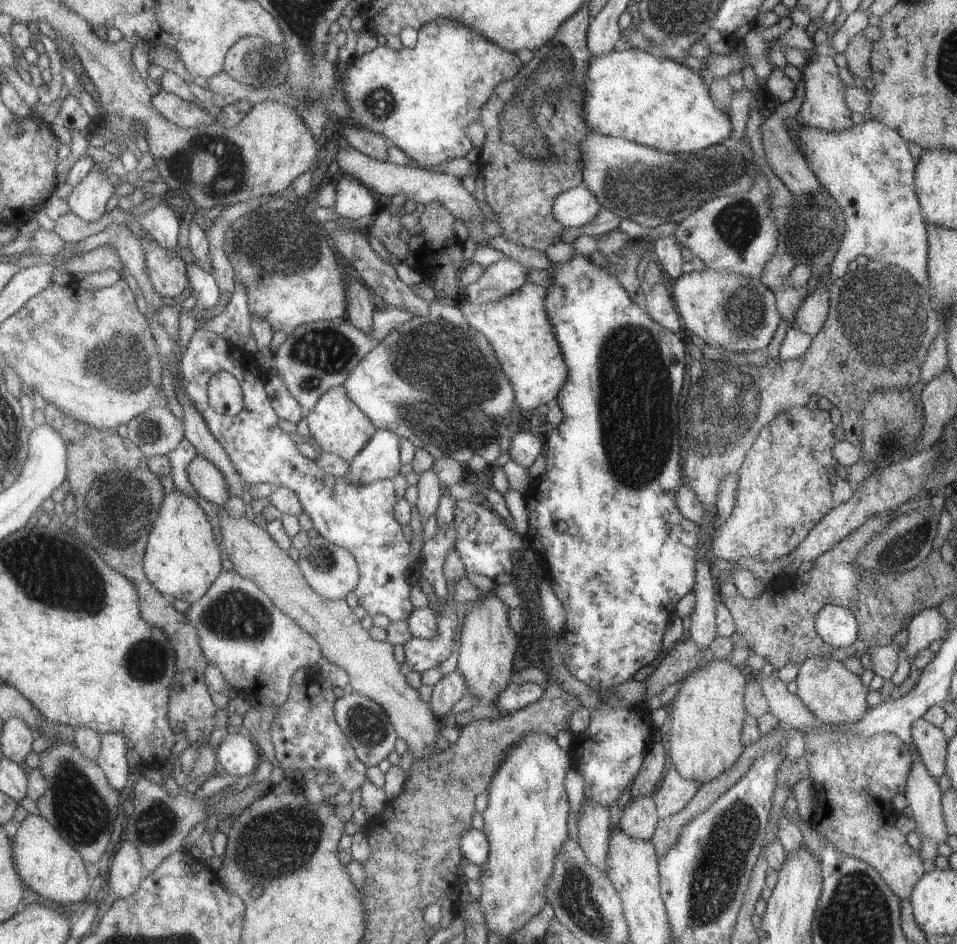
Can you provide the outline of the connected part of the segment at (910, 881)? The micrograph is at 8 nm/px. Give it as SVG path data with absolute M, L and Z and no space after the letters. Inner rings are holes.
M777 670L763 677L752 672L747 680L758 685L768 703L769 713L779 723L803 734L804 756L810 773L808 778L816 801L808 821L822 843L831 844L831 848L849 858L865 862L879 872L893 894L901 900L908 900L915 884L928 870L919 859L918 852L907 844L909 840L906 836L895 828L900 816L891 803L896 794L905 793L912 762L910 750L893 734L875 734L861 739L856 735L825 731L825 724L819 723L811 715L796 694L787 692L786 684L779 680Z

